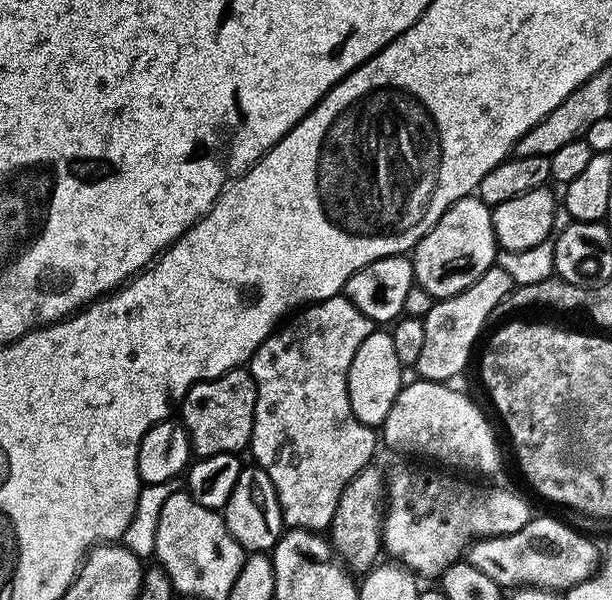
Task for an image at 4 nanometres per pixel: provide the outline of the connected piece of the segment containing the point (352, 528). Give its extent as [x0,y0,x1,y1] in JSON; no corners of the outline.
[328,466,386,576]

